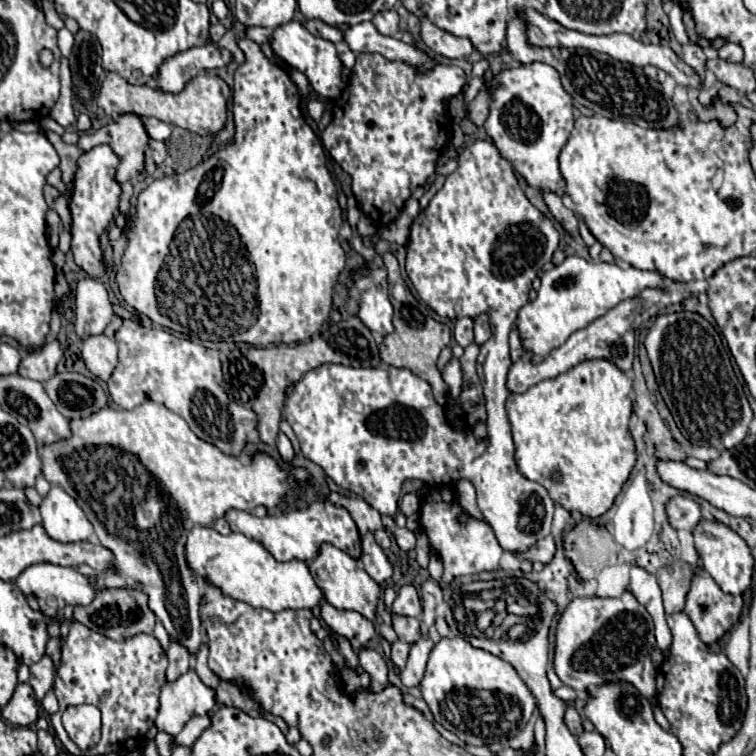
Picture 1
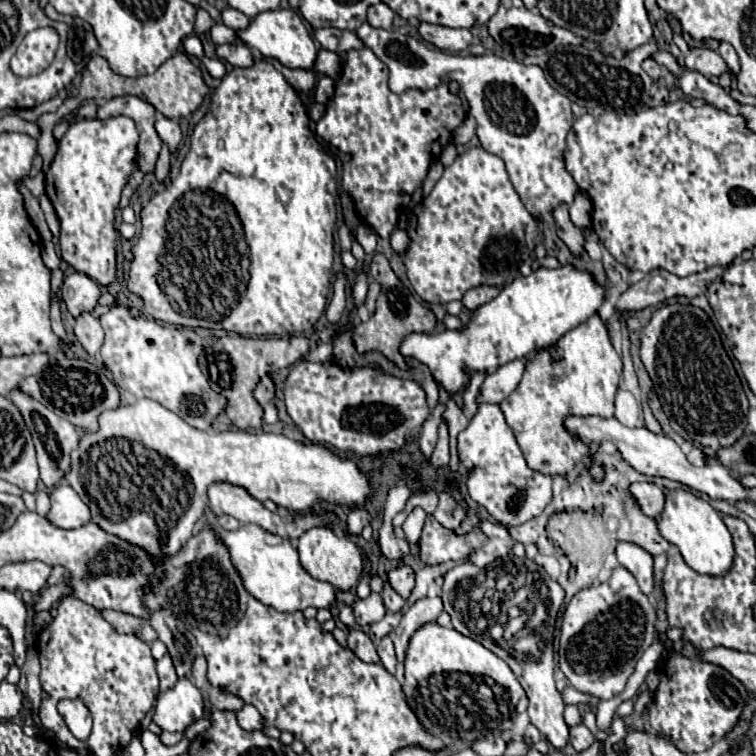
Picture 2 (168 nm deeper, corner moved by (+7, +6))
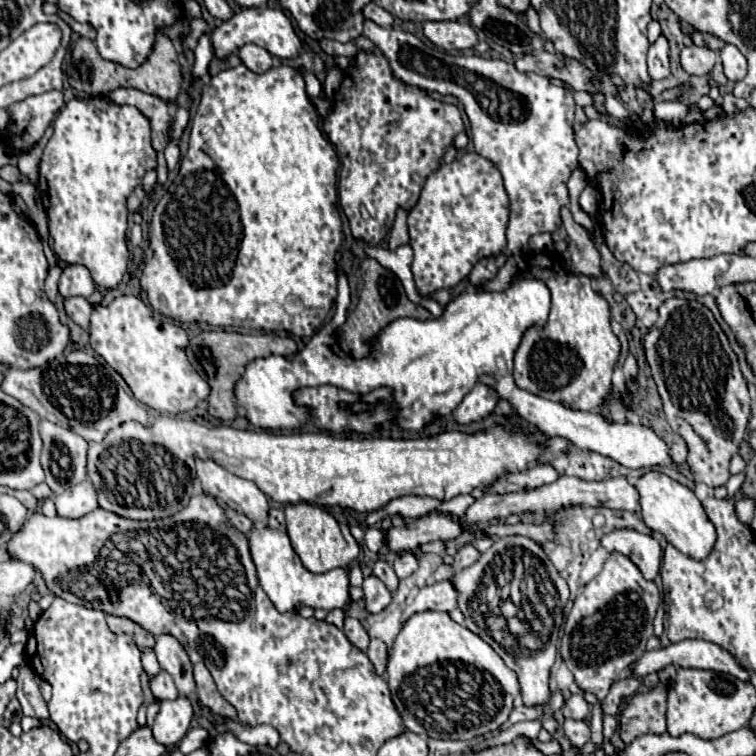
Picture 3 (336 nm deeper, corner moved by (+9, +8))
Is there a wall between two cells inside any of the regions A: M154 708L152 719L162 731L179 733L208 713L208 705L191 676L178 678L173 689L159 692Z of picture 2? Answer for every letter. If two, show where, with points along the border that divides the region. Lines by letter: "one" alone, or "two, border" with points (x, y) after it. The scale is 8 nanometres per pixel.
A: one

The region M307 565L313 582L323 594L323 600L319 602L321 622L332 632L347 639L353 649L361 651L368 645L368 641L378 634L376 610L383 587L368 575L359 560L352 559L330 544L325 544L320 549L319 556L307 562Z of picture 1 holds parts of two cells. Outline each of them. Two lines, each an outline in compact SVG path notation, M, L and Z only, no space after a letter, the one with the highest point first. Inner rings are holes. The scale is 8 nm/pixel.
M325 544L320 549L319 556L307 562L307 565L313 582L322 591L323 600L336 609L360 613L371 623L377 624L376 610L383 587L368 575L368 572L361 567L359 560L352 559L344 551L340 551L330 544Z
M321 600L319 607L323 625L347 639L356 651L365 648L368 641L378 634L376 625L360 613L336 609L326 600Z

